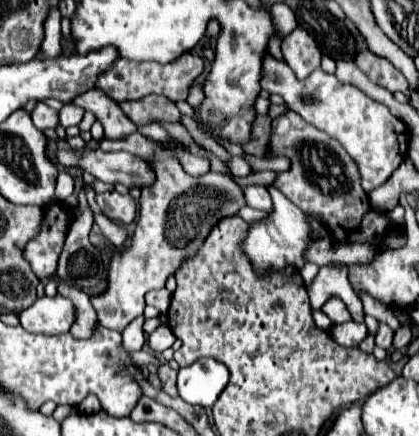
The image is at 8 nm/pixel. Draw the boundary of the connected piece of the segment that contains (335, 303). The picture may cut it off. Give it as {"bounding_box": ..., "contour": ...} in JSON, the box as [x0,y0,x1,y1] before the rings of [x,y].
{"bounding_box":[322,298,350,324],"contour":[[[338,298],[328,300],[328,302],[322,306],[322,312],[324,312],[334,324],[342,324],[342,322],[350,320],[350,312],[346,310],[346,306],[344,306]]]}

